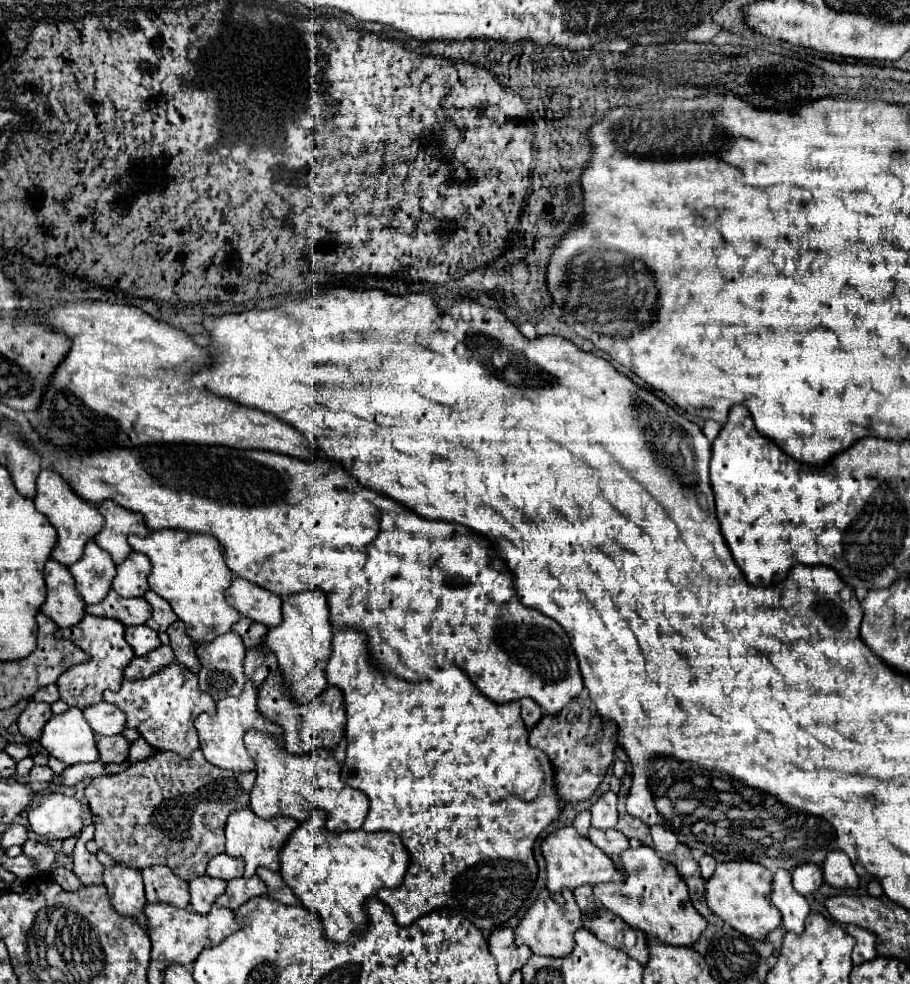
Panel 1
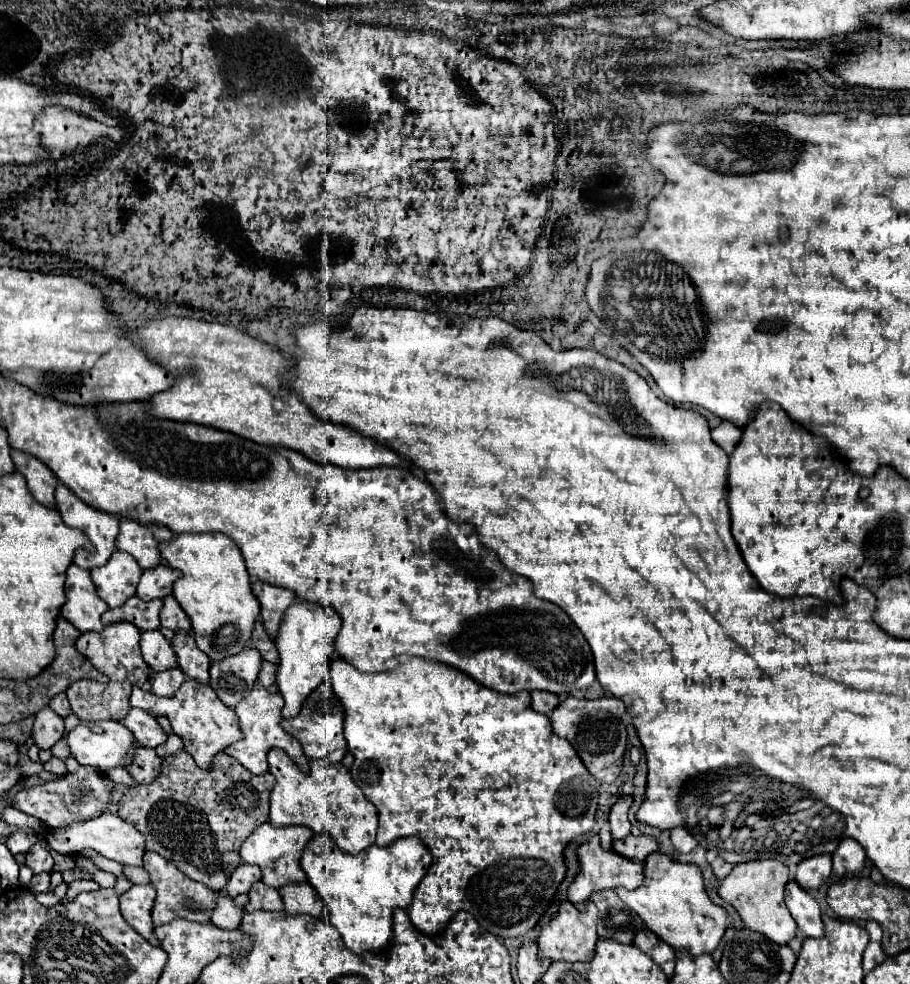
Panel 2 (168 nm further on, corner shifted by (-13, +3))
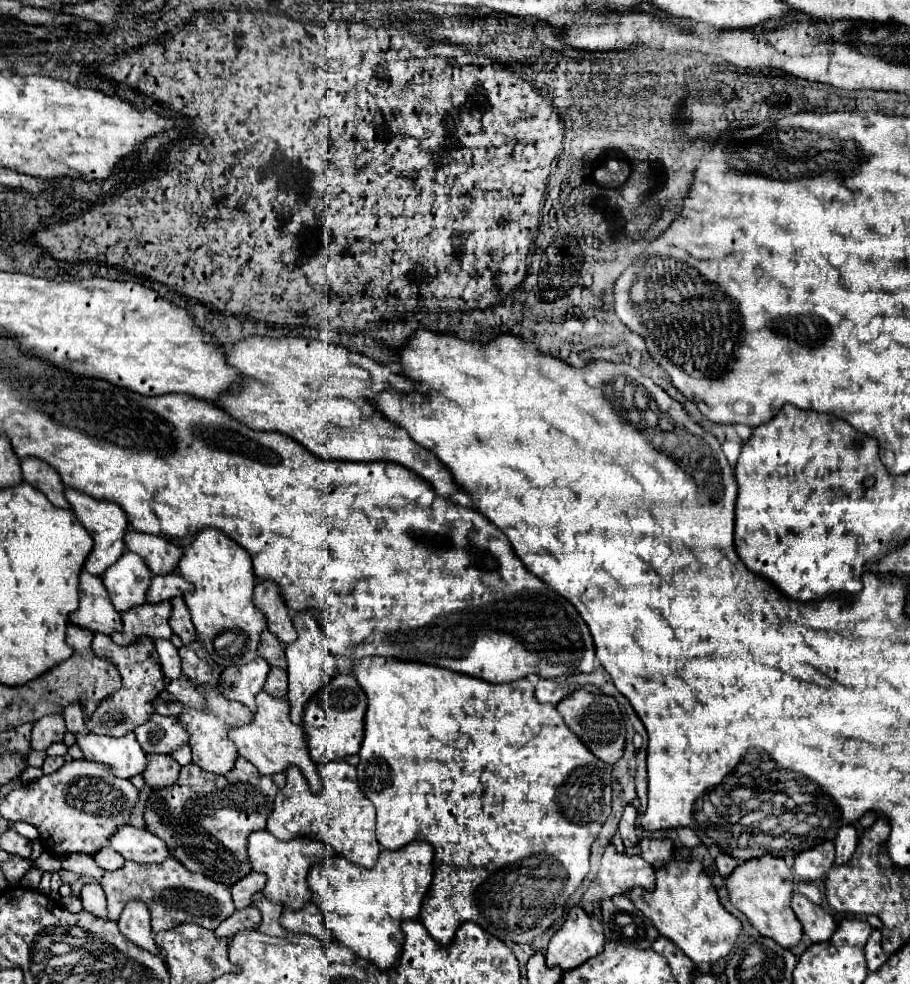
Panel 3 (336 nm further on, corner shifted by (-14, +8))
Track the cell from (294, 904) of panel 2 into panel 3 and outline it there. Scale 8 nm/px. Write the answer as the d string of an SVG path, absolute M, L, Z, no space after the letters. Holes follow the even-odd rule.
M308 902L298 912L284 910L284 914L282 914L282 928L292 932L292 934L316 936L316 938L322 938L324 942L334 940L330 936L330 932L324 928L324 918L320 916L320 908L316 908L316 904L312 904L312 902Z

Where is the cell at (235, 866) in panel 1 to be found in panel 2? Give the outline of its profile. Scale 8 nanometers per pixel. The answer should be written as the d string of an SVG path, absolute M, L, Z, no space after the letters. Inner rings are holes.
M241 863L241 865L231 873L225 891L227 891L227 895L237 897L239 893L247 893L247 891L251 889L251 885L253 885L255 881L259 881L259 879L261 879L261 869L259 869L259 867Z

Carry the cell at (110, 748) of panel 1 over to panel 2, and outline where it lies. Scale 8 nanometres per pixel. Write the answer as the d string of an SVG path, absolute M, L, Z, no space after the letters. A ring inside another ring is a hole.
M135 745L131 763L125 769L137 783L151 783L161 771L161 757L155 753L155 749L143 749L141 745Z

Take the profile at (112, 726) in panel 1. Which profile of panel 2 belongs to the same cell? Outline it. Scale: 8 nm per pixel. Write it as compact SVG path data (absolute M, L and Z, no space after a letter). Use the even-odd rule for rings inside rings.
M129 709L129 713L119 719L119 723L125 725L133 733L135 741L143 747L157 747L167 739L157 719L143 709Z

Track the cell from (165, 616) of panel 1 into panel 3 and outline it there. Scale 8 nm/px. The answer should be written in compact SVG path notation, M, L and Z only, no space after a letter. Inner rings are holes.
M174 598L172 600L172 616L170 616L170 626L174 630L174 634L178 634L182 638L184 644L194 642L196 640L196 630L190 618L190 612L184 604L182 598Z

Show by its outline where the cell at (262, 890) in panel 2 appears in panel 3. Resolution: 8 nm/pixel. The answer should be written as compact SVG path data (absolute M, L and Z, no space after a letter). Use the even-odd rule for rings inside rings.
M258 892L252 898L252 904L260 910L262 914L262 922L260 922L260 932L268 934L268 936L286 936L288 932L280 926L280 916L282 916L282 906L280 904L272 904L262 892Z

